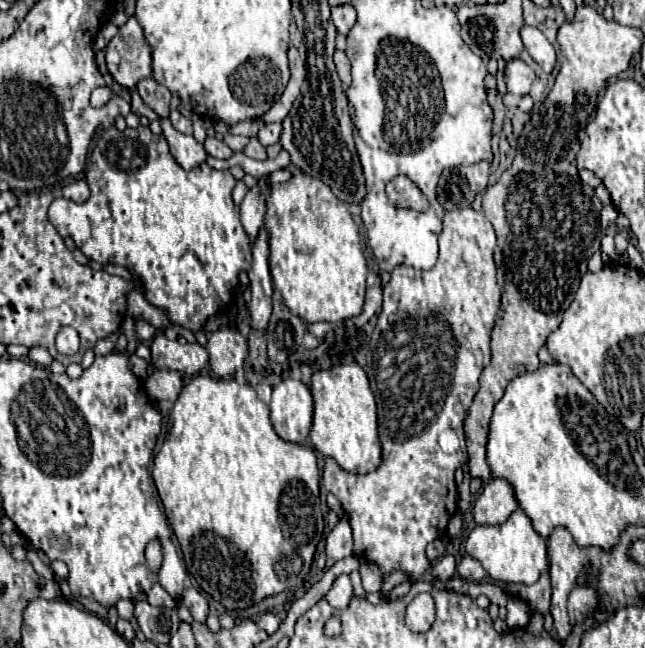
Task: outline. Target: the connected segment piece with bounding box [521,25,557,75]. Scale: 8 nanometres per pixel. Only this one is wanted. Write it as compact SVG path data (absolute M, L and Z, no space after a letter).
M525 25L525 27L521 29L521 39L523 39L525 49L527 49L529 55L533 57L533 61L535 61L537 65L541 65L541 69L543 69L547 75L551 75L551 71L555 69L557 57L555 57L555 49L553 49L553 45L547 41L547 37L545 37L539 29Z

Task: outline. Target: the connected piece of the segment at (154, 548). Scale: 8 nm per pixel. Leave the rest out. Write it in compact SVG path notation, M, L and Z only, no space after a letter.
M153 541L153 543L147 545L145 557L147 557L147 565L151 569L157 569L161 565L161 545L159 545L159 541Z

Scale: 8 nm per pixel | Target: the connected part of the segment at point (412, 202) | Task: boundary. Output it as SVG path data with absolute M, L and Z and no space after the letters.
M397 175L387 183L387 199L395 207L409 207L415 211L427 211L427 197L405 175Z

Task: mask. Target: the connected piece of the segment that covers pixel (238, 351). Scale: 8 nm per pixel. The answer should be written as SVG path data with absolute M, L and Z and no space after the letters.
M219 329L209 335L207 351L209 369L219 379L231 379L239 369L243 369L249 345L237 329Z

